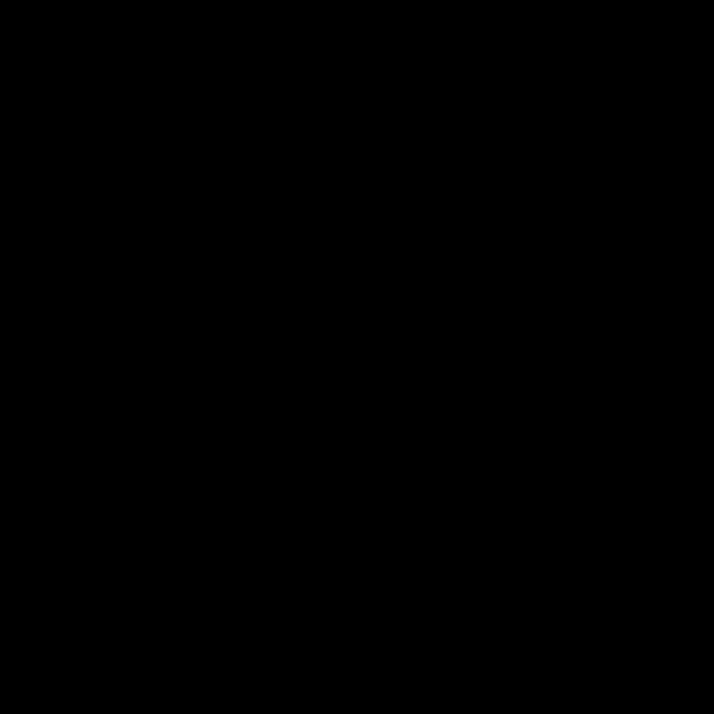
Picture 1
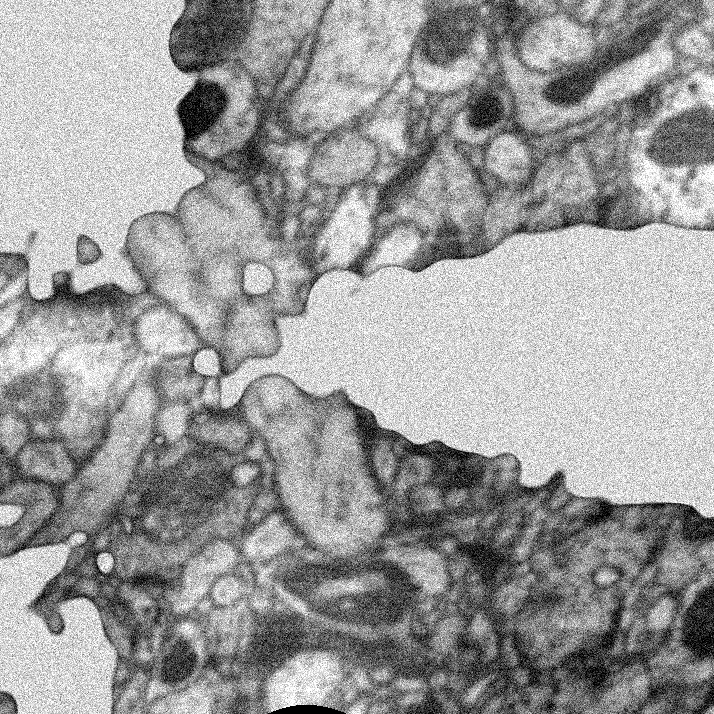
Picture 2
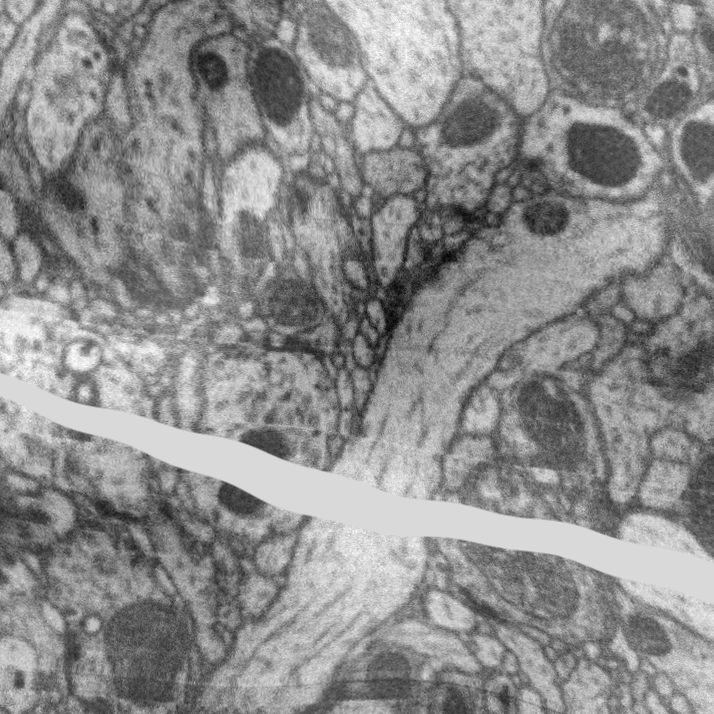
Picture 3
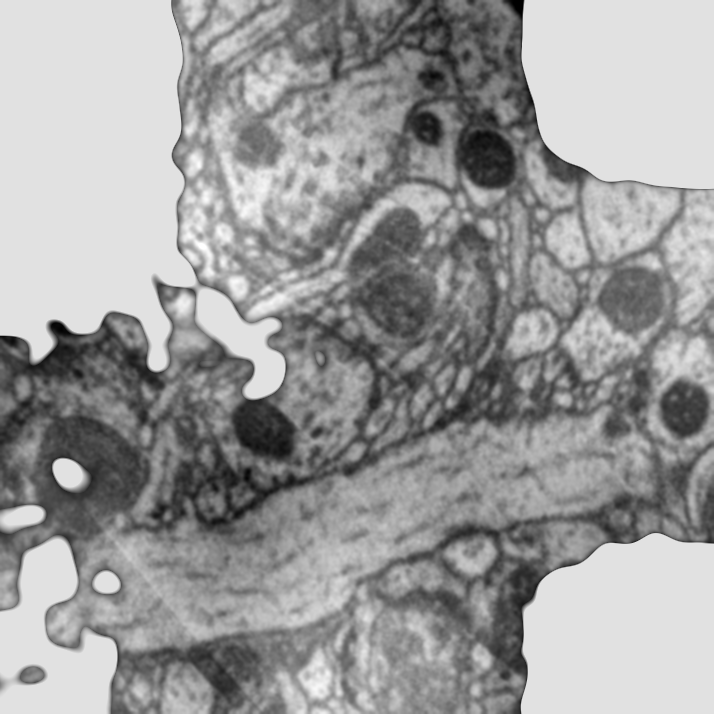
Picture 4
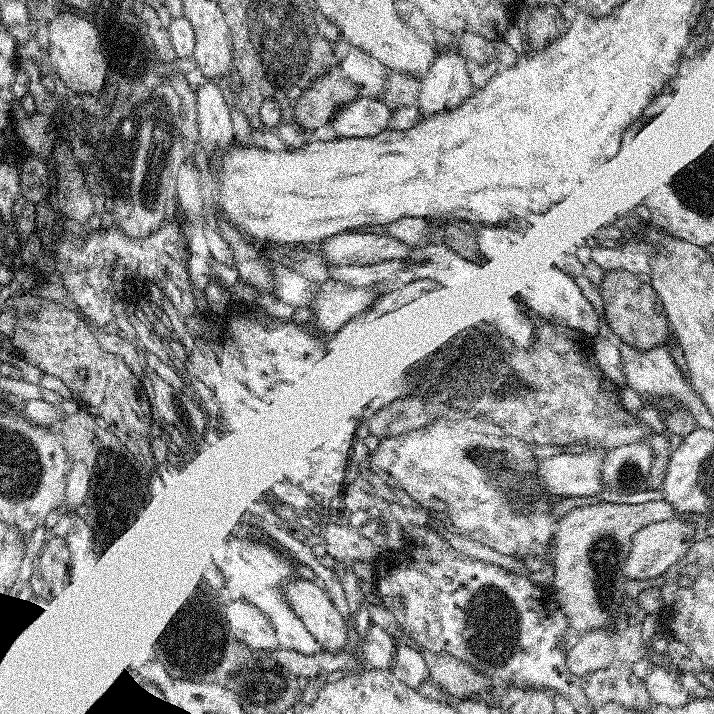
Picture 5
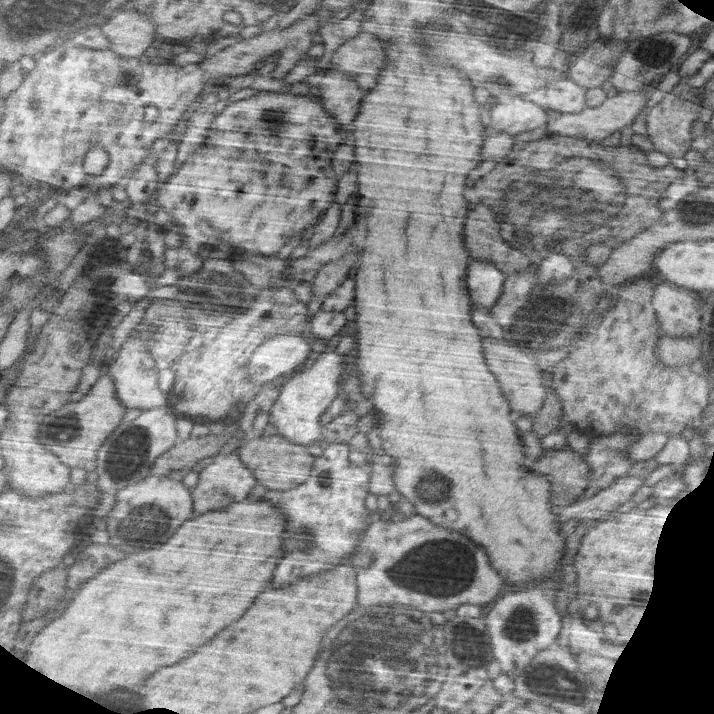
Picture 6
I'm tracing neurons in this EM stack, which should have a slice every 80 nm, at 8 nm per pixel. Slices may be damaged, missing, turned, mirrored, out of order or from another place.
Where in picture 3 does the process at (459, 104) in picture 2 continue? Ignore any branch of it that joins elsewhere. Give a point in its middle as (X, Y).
(333, 136)

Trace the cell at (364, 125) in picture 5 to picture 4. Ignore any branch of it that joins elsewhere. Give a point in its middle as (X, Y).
(477, 555)

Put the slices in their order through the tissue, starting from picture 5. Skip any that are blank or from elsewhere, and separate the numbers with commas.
5, 2, 6, 3, 4

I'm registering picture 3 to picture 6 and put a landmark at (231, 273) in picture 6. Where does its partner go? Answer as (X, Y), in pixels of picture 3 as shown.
(292, 328)

